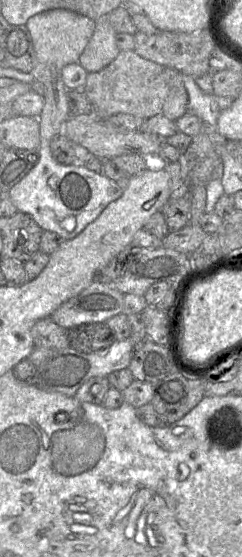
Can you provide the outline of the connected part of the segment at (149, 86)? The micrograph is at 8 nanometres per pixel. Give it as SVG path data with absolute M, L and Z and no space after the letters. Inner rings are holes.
M121 50L106 67L97 72L88 72L84 93L91 102L95 115L102 119L119 113L142 119L161 114L176 121L188 112L188 95L183 74L147 60L134 50Z

